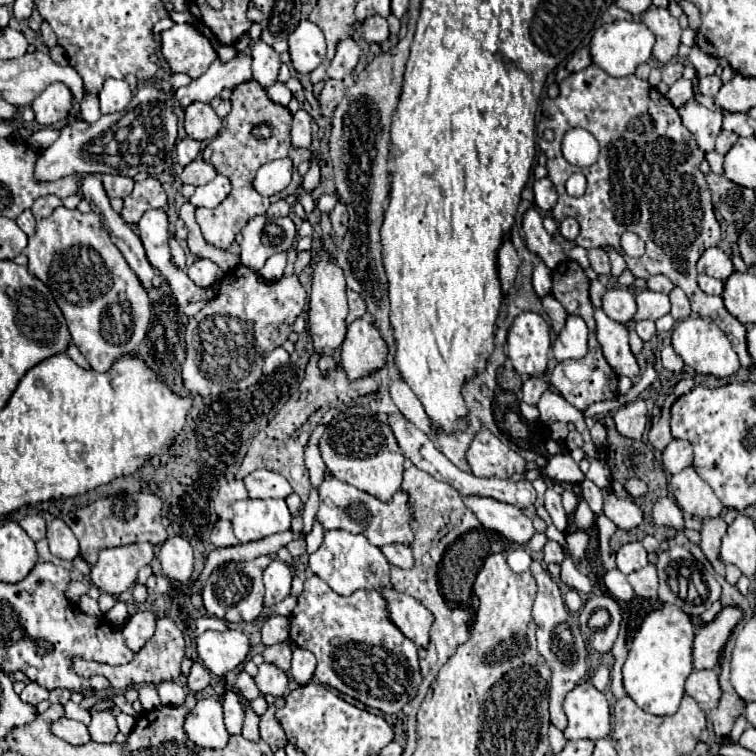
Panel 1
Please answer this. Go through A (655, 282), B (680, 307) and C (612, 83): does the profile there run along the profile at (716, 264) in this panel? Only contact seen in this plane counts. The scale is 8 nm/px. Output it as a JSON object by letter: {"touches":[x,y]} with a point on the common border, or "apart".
{"A":"apart","B":"apart","C":{"touches":[701,255]}}

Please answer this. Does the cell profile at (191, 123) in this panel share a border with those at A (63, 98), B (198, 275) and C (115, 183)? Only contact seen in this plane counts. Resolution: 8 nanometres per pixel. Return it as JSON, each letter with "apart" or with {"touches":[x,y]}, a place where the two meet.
{"A":"apart","B":"apart","C":"apart"}

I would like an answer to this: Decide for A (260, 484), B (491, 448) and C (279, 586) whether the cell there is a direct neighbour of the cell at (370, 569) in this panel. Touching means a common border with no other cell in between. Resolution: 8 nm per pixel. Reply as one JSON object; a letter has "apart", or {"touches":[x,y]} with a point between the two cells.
{"A":"apart","B":"apart","C":"apart"}

